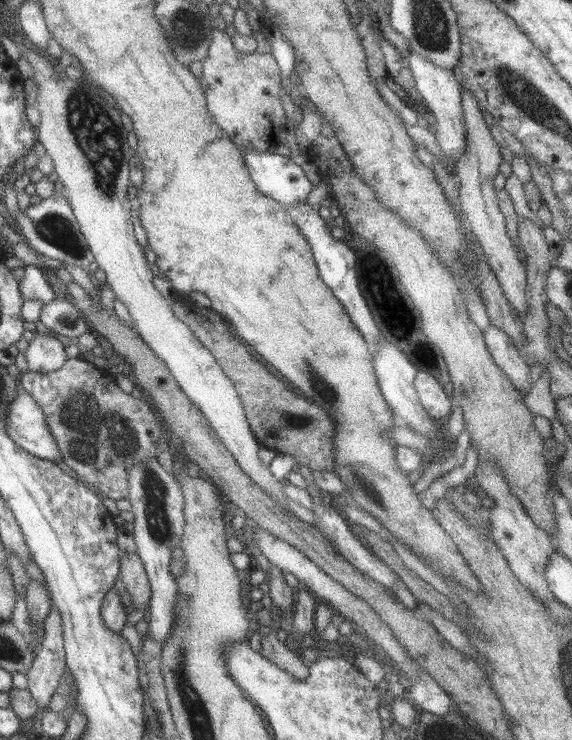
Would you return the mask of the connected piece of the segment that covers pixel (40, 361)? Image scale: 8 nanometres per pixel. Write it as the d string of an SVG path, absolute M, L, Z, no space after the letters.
M40 334L30 340L28 350L25 352L28 370L47 373L62 368L67 360L66 347L54 334Z

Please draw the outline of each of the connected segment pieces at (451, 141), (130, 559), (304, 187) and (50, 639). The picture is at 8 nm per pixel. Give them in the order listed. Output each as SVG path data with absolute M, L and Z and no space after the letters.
M411 54L407 60L416 82L416 89L422 95L428 111L436 117L433 130L438 144L446 156L456 161L467 147L467 130L462 106L462 91L454 71L442 68L419 54Z
M120 552L121 575L132 597L133 610L147 612L151 599L151 586L138 554Z
M242 150L245 163L258 190L279 202L285 209L294 209L309 197L315 187L303 168L290 157L273 150Z
M52 600L49 615L46 617L46 620L44 620L42 625L44 630L43 640L41 646L35 651L33 665L27 672L27 689L31 692L34 700L36 700L40 710L44 707L47 707L47 709L49 708L48 706L52 694L54 694L54 691L58 688L58 683L60 682L60 678L62 678L62 674L68 669L63 637L63 616L62 612L52 605Z

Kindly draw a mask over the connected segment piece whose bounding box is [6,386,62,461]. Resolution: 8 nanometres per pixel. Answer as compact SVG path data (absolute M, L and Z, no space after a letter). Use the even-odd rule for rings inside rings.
M21 386L8 406L6 434L31 455L52 461L62 460L44 412Z

